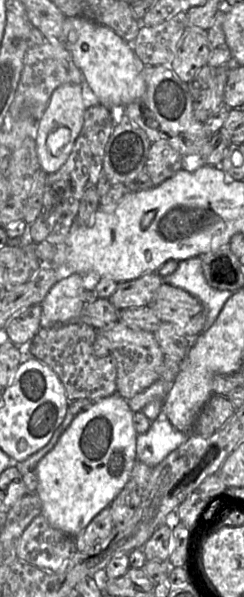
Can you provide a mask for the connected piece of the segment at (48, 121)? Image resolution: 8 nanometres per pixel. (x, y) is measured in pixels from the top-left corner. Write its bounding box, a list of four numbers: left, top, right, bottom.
[34,83,87,174]

